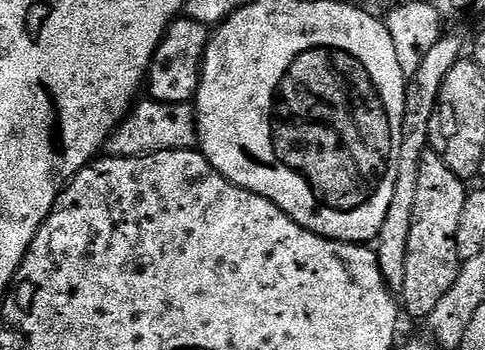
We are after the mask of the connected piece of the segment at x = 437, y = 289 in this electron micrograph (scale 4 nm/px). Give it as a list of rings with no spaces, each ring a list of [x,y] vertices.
[[[427,149],[420,157],[420,173],[416,177],[416,209],[412,209],[412,233],[408,233],[408,266],[404,285],[400,292],[400,307],[414,319],[429,320],[432,309],[444,298],[444,293],[452,289],[456,282],[460,260],[456,249],[456,229],[460,229],[460,216],[468,194],[467,184],[432,149]]]

